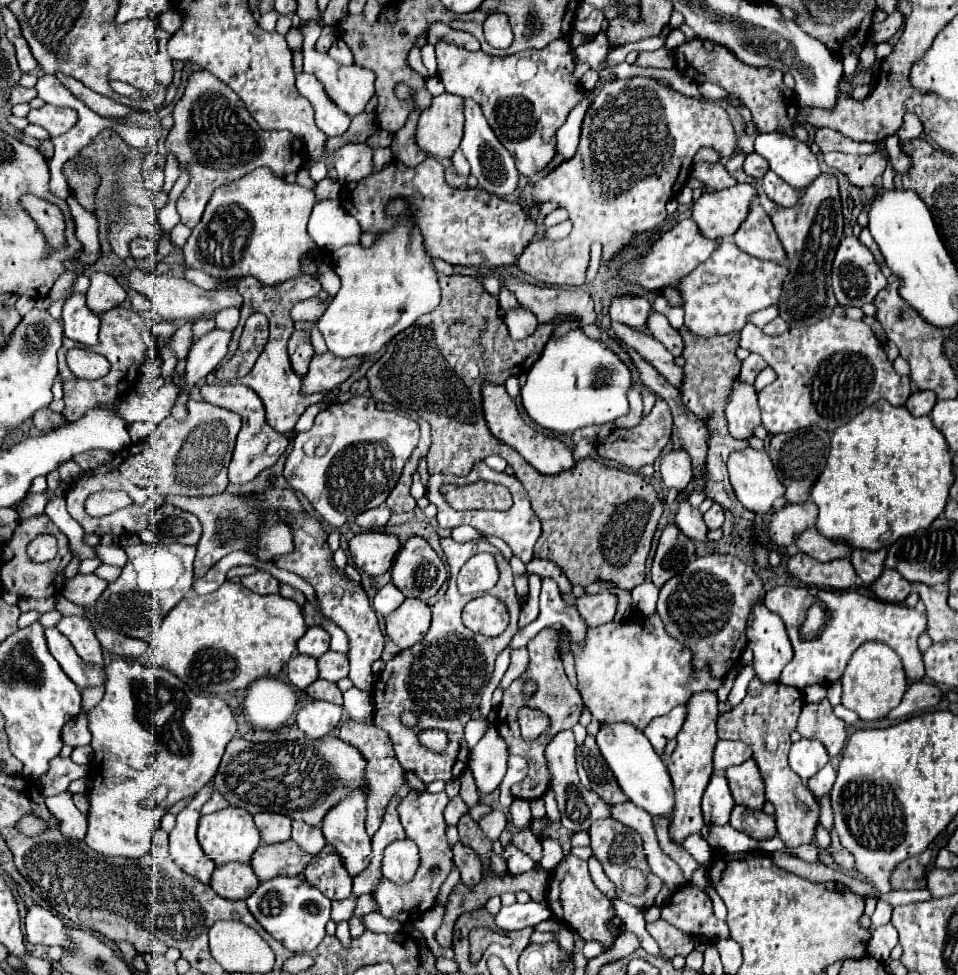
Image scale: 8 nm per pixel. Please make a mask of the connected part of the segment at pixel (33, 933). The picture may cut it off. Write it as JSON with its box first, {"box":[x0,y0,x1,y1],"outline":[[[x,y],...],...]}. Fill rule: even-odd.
{"box":[25,904,65,946],"outline":[[[33,904],[27,908],[25,914],[25,932],[29,944],[49,944],[49,946],[63,946],[65,944],[65,922],[49,912],[47,908]]]}

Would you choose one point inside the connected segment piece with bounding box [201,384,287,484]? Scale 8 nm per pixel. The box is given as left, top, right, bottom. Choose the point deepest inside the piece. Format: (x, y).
(258, 447)

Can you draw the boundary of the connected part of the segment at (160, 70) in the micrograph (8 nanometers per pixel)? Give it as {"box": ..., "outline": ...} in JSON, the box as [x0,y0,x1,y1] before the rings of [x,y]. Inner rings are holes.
{"box":[154,50,173,86],"outline":[[[160,50],[156,55],[156,64],[154,69],[155,81],[163,86],[169,86],[173,81],[173,61],[171,65],[170,58],[166,59],[166,51]]]}

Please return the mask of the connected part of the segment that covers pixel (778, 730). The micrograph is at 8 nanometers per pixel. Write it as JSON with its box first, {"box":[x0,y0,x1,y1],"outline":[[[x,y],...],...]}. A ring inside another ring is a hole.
{"box":[717,678,821,850],"outline":[[[755,678],[749,684],[747,696],[741,704],[717,718],[717,734],[723,740],[743,740],[753,750],[755,762],[765,782],[765,798],[775,806],[777,832],[789,850],[815,840],[815,830],[821,816],[819,800],[807,790],[807,784],[791,770],[787,754],[791,748],[791,732],[797,728],[797,718],[805,700],[799,688],[781,682],[759,682]]]}

